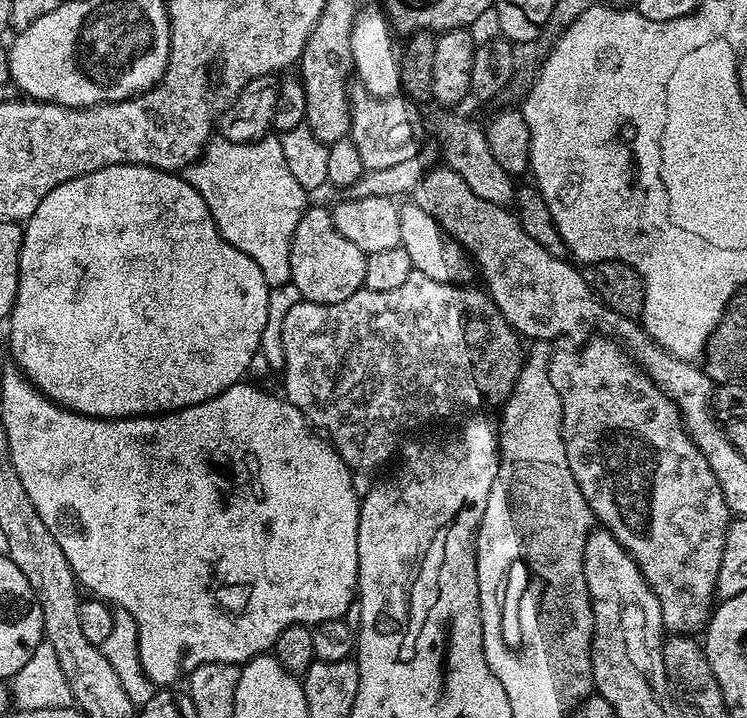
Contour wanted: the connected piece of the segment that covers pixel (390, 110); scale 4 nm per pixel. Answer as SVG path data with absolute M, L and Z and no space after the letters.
M356 82L351 85L348 102L352 113L350 139L354 146L358 146L362 166L367 171L386 170L398 162L406 162L424 147L424 120L420 117L421 105L417 101L409 100L403 94L378 98L367 92L363 84Z

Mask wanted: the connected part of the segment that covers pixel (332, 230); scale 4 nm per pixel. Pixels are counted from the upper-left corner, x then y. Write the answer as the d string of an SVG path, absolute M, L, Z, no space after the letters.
M326 207L305 208L290 246L291 284L298 286L301 301L309 304L346 302L350 294L364 287L368 257L350 238L342 238L334 226L334 218Z

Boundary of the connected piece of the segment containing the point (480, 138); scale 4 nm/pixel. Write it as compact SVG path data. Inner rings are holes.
M444 116L436 124L436 136L435 139L438 141L438 147L442 153L443 163L452 168L454 174L458 174L458 178L462 178L462 182L466 182L466 186L470 186L470 190L474 190L474 194L478 194L478 198L486 198L486 202L494 202L505 206L513 203L513 177L509 176L506 170L502 170L502 166L498 166L494 154L490 150L490 142L485 129L481 125L479 128L476 124L470 124L464 116Z

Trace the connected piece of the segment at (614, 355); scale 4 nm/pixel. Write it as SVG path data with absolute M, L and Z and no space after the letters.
M596 334L593 340L586 341L581 346L580 352L554 353L552 361L549 364L547 361L546 370L562 402L564 445L566 446L566 458L570 462L570 474L574 474L574 482L578 482L578 490L582 490L582 498L586 498L593 517L608 529L611 536L630 553L636 565L642 570L650 590L654 590L660 603L665 633L699 633L707 625L708 617L714 611L714 601L717 599L718 566L722 564L722 550L728 533L730 513L726 506L726 498L722 498L722 486L718 486L718 478L714 478L714 470L710 470L710 462L706 462L702 450L694 446L690 434L684 428L684 419L680 416L678 406L643 372L640 365L624 351L615 339L604 334Z

